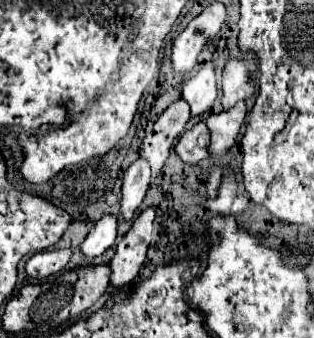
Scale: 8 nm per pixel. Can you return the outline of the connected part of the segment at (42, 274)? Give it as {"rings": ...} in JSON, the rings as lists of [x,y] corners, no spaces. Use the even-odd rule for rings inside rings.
{"rings":[[[52,249],[36,253],[26,263],[26,273],[30,279],[48,279],[64,271],[66,263],[70,261],[72,251],[70,249]]]}

